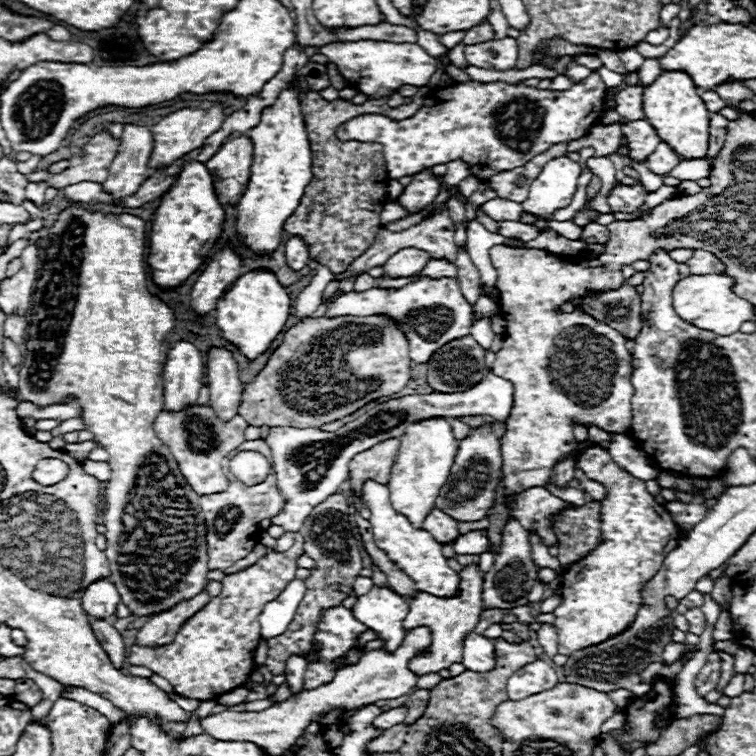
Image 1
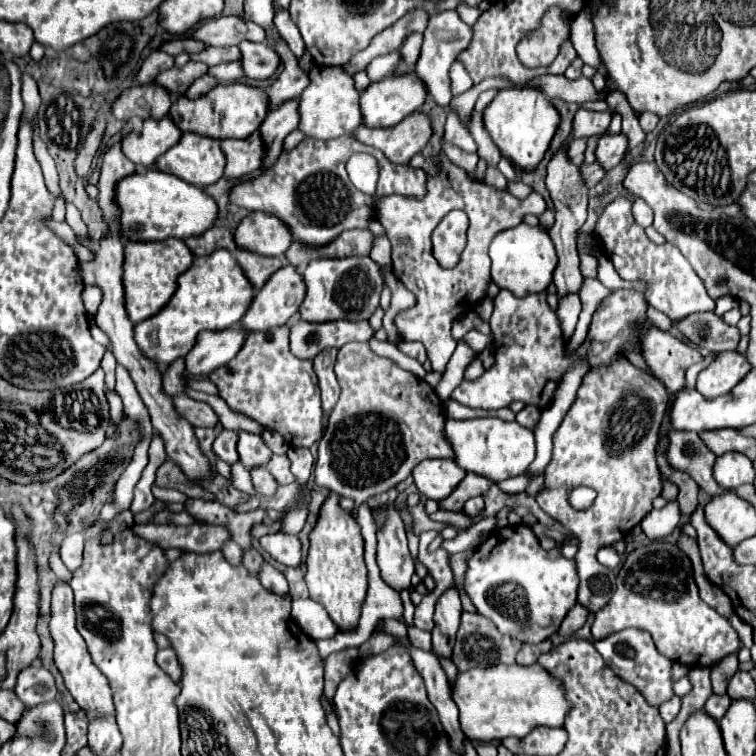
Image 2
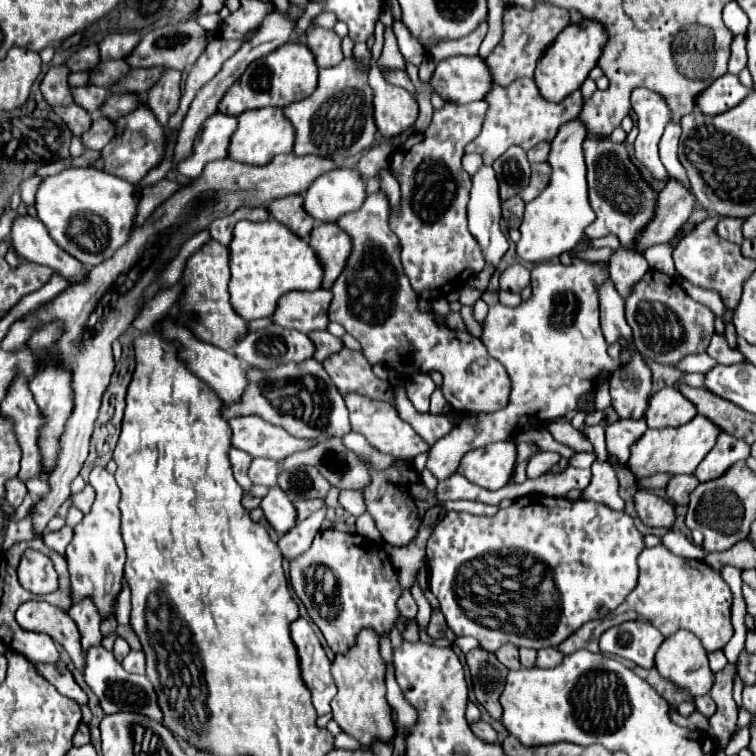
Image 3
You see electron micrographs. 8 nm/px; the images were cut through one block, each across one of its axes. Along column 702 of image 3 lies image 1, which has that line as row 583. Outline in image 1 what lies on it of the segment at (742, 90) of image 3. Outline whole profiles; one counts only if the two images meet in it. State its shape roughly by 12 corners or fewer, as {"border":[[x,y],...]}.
{"border":[[110,578],[92,582],[82,594],[86,614],[110,618],[120,594]]}

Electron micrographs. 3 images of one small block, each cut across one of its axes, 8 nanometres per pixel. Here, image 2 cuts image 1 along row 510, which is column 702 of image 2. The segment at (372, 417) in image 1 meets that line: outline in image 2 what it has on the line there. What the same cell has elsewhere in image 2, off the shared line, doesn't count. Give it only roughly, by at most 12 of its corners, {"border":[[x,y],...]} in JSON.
{"border":[[630,198],[596,222],[622,280],[646,280],[646,302],[680,320],[714,310],[700,276],[634,222]]}

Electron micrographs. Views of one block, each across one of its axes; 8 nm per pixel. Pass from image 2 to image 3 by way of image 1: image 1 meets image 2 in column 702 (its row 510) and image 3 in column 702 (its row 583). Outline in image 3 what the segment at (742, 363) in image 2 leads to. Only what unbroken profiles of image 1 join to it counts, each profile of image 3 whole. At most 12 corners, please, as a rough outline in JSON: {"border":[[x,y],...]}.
{"border":[[702,414],[648,428],[632,446],[636,478],[694,472],[720,428]]}

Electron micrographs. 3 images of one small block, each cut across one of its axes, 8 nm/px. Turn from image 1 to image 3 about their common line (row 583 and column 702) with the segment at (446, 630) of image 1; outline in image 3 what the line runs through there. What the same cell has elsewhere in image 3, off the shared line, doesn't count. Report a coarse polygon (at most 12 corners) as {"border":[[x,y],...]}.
{"border":[[722,432],[696,468],[700,482],[724,476],[750,446]]}

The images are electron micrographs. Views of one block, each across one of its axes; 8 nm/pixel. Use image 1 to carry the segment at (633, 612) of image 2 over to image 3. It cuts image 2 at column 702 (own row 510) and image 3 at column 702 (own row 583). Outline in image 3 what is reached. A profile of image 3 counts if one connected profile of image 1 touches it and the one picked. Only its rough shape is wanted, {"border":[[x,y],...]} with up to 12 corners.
{"border":[[662,544],[638,558],[638,586],[558,646],[600,652],[630,620],[706,652],[734,636],[732,592],[702,560]]}

